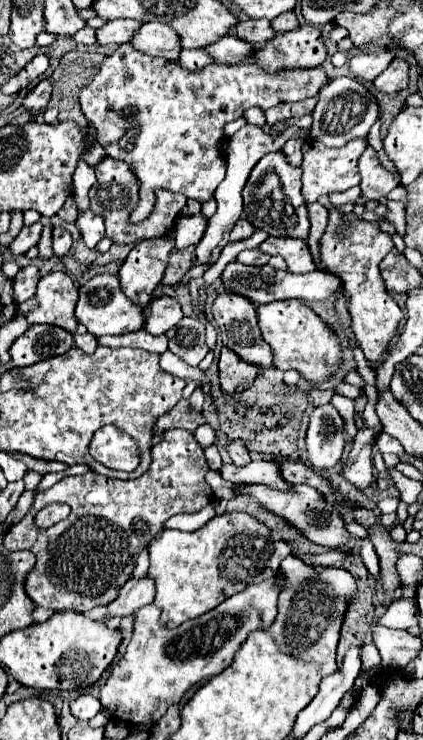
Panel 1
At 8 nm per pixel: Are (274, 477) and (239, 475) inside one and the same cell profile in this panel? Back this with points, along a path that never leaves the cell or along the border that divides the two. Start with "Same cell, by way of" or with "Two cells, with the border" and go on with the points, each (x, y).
Same cell, by way of (257, 472)

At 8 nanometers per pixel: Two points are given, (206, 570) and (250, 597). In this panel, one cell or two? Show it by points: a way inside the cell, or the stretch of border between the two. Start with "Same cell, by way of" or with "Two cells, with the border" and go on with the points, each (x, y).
Two cells, with the border (203, 615), (218, 607), (220, 603), (229, 599), (232, 595), (244, 591), (248, 585), (263, 583), (268, 579), (272, 579), (279, 570)

